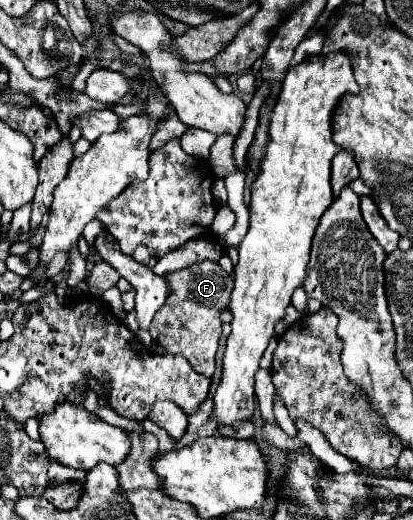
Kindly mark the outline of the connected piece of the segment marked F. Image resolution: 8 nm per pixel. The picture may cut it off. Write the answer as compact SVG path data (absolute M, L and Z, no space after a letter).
M202 261L190 269L174 271L166 275L172 293L164 307L154 315L150 323L150 335L156 345L162 345L168 353L180 353L188 359L194 371L212 377L214 375L214 355L222 335L220 313L230 303L232 275L222 271L214 261Z

